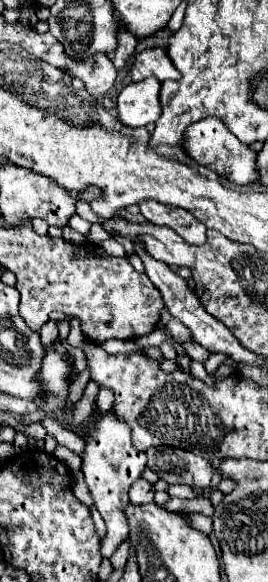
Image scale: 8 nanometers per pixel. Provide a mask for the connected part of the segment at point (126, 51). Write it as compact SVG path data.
M119 30L119 34L117 34L117 48L115 48L115 54L113 54L113 66L117 70L125 66L129 56L133 56L135 44L137 44L137 38L133 34L129 34L127 30Z

